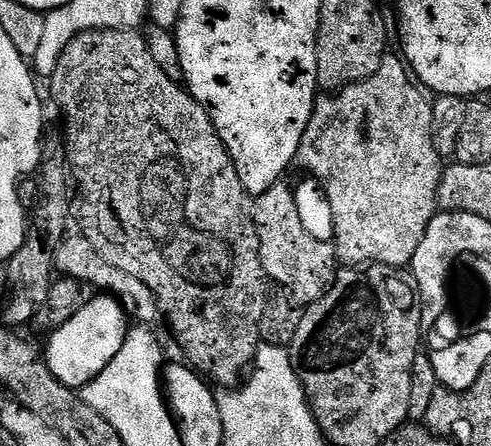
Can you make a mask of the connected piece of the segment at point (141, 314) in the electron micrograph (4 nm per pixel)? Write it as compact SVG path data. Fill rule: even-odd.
M66 235L57 251L55 268L62 277L75 280L82 286L90 284L91 287L97 288L93 290L98 293L112 296L138 325L153 326L156 320L162 319L161 308L157 304L157 299L151 294L151 290L147 290L147 286L143 286L143 282L139 282L139 278L127 274L127 270L119 270L116 266L111 266L111 262L103 259L99 250L95 250L95 246L91 246L91 242L86 236Z

